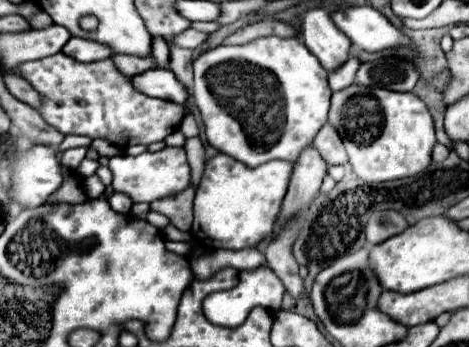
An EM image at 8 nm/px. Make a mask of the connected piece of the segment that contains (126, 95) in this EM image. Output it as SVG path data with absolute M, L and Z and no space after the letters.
M57 53L39 61L27 61L17 69L41 93L43 105L39 113L43 119L63 135L75 133L91 139L103 137L119 149L125 149L129 145L151 145L163 141L185 117L183 105L145 97L137 91L131 77L117 71L111 57L95 63L79 63L65 53Z

